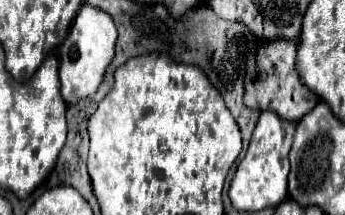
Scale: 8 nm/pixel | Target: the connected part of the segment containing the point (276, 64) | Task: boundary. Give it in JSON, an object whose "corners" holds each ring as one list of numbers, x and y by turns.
{"corners":[[262,41,258,43,246,59,246,79,244,79,244,105,258,111,274,111,286,121,298,121,302,115,312,111,318,103,316,93,312,93,296,73,296,41]]}

